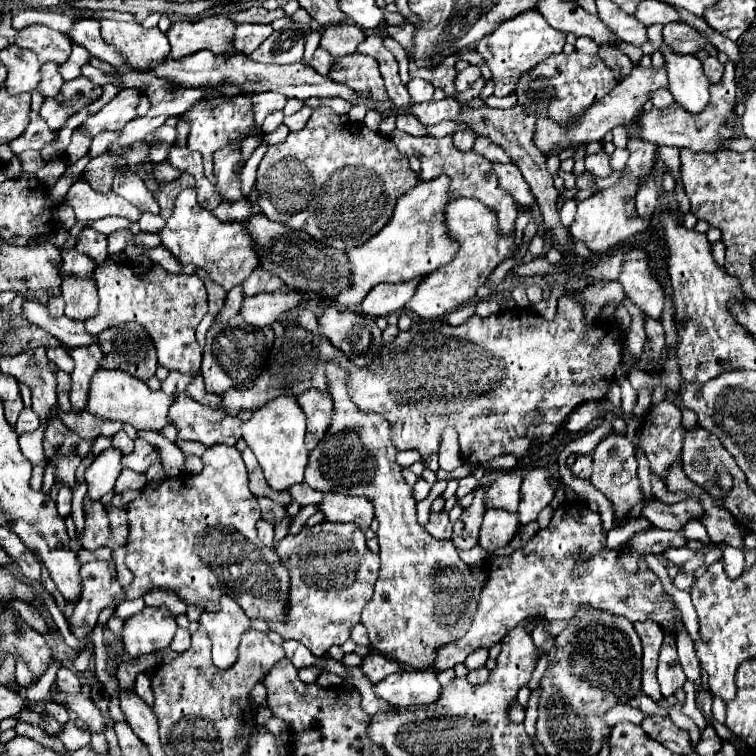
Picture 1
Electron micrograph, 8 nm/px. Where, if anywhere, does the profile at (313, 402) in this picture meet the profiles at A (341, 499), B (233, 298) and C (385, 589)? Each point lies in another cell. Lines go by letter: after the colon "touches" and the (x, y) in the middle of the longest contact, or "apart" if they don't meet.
A: apart
B: apart
C: touches (330, 421)

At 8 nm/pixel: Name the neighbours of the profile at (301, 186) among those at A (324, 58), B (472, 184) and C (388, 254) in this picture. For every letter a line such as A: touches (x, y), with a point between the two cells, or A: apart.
A: apart
B: touches (396, 147)
C: touches (386, 223)

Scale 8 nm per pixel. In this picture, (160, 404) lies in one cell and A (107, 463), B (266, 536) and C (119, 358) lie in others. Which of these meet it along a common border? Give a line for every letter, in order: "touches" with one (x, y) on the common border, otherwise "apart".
A: apart
B: apart
C: touches (126, 372)

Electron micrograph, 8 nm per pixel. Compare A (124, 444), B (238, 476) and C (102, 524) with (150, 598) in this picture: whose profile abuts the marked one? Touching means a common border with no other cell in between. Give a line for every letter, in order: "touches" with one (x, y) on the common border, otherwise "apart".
A: apart
B: touches (170, 590)
C: apart

